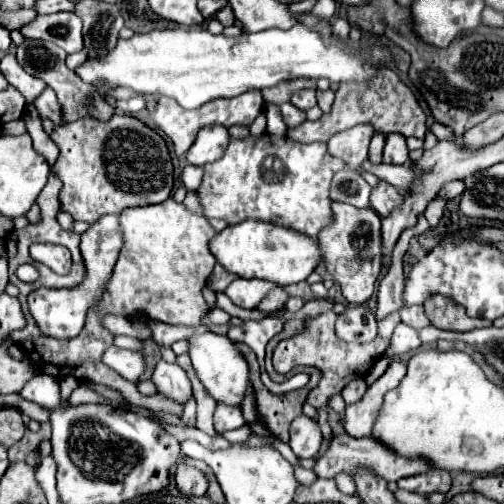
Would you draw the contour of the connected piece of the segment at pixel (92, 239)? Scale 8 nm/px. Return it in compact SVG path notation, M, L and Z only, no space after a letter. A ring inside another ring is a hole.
M103 215L103 219L95 221L83 235L81 235L81 255L85 259L85 277L83 283L79 283L73 289L48 289L41 287L28 296L29 310L35 319L39 329L46 336L77 337L85 325L87 311L91 307L99 305L99 299L103 297L103 291L107 289L107 283L111 281L113 267L119 255L119 249L123 247L123 231L119 229L119 217L117 215ZM47 297L57 297L47 301ZM51 303L51 305L49 305Z

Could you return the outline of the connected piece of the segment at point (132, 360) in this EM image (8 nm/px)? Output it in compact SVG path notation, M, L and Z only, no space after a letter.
M111 345L107 349L107 353L103 353L103 363L133 383L139 381L143 369L145 369L145 361L143 361L141 353L125 351L125 349L119 349L115 345Z

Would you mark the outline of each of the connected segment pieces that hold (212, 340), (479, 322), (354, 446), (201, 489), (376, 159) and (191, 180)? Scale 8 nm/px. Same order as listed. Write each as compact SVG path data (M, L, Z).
M197 333L187 337L189 343L189 355L195 367L197 377L201 379L207 393L221 403L227 403L231 407L241 407L247 389L249 389L249 365L243 357L243 353L237 349L235 341L231 341L227 335L215 335L215 333Z
M431 295L423 307L425 307L425 315L431 321L431 325L437 329L443 329L443 331L465 333L465 331L473 331L473 329L491 325L485 319L469 317L463 311L463 307L459 307L453 299L447 299L443 295Z
M343 433L343 435L335 435L331 445L329 445L329 449L317 457L317 467L313 471L317 473L319 479L331 479L331 477L335 477L341 471L351 475L361 465L373 469L385 481L397 481L401 477L411 477L411 475L419 475L419 473L425 473L425 471L433 469L433 465L427 459L423 459L423 457L407 459L405 455L399 455L397 451L393 451L391 447L381 443L379 439L373 439L373 437L355 439L355 437L347 435L347 433Z
M179 463L175 467L175 483L179 485L179 489L185 495L195 495L195 497L205 495L209 489L207 475L191 465L185 465L185 463Z
M375 133L373 139L371 139L371 145L369 145L369 159L373 163L381 163L381 157L383 157L383 147L385 147L385 135L381 133Z
M187 165L181 173L181 181L187 191L195 191L201 185L201 177L203 177L203 169L193 167L193 165Z

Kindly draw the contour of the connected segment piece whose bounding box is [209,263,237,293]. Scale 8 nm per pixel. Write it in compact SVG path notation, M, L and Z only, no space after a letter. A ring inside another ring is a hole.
M219 263L215 265L215 269L213 269L213 273L211 273L211 277L209 277L209 287L217 293L217 291L225 291L227 289L227 285L231 283L231 281L235 281L235 277L237 275L231 275L225 267L221 267Z

